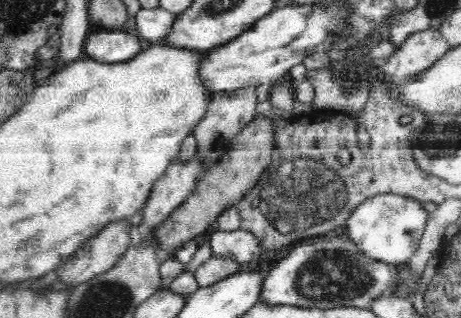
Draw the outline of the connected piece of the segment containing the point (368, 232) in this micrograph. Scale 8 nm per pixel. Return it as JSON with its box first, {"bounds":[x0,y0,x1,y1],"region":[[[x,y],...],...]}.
{"bounds":[344,193,428,265],"region":[[[392,193],[375,195],[358,204],[344,228],[346,236],[358,245],[358,249],[376,261],[392,265],[408,262],[418,248],[422,233],[428,222],[428,212],[416,198],[402,197]]]}

